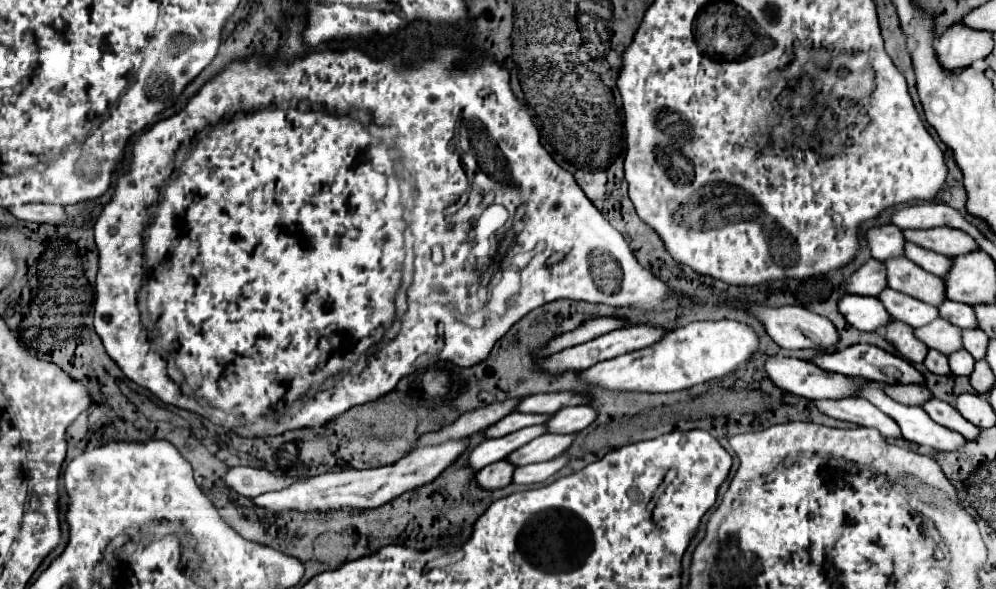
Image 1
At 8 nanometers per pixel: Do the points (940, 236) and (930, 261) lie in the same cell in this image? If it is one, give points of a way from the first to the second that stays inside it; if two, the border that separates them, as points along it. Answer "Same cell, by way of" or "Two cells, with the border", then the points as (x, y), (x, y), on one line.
Two cells, with the border (906, 242), (930, 249), (952, 260)

